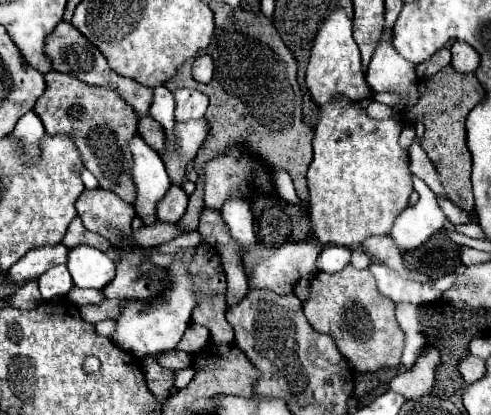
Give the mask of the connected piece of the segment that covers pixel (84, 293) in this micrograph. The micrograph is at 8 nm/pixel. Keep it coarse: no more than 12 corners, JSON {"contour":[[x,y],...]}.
{"contour":[[72,287],[70,301],[106,301],[102,291]]}

